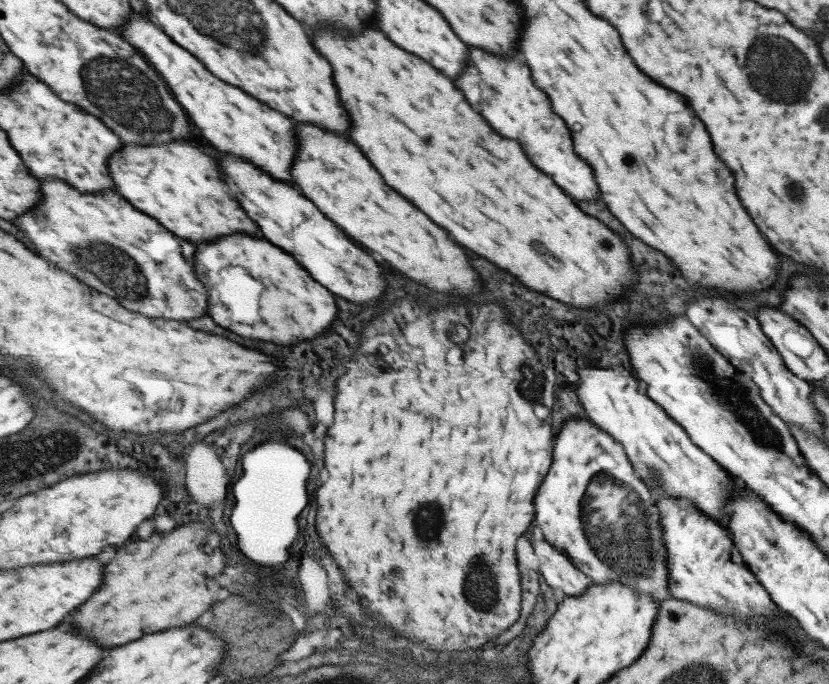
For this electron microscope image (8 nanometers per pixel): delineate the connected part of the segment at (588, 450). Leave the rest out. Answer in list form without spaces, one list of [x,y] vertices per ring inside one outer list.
[[[569,420],[554,436],[551,468],[533,498],[533,525],[539,537],[569,559],[594,584],[621,582],[654,600],[670,598],[666,554],[655,510],[656,499],[636,476],[623,447],[585,420]]]

